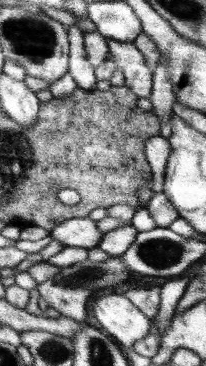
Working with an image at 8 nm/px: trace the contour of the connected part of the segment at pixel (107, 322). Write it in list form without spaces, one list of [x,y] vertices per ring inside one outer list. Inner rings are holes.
[[[124,294],[99,297],[93,306],[95,318],[113,340],[124,349],[149,334],[151,321]]]

